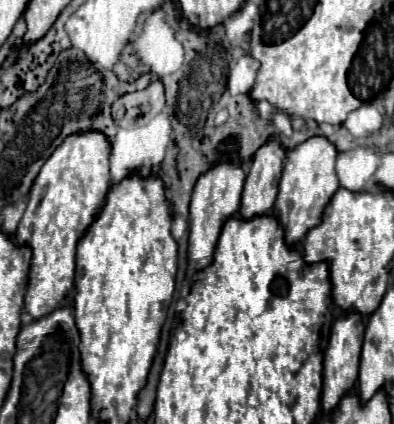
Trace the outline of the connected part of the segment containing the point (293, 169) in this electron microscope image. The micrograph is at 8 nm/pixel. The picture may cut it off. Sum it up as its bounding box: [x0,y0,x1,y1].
[274,136,340,244]

